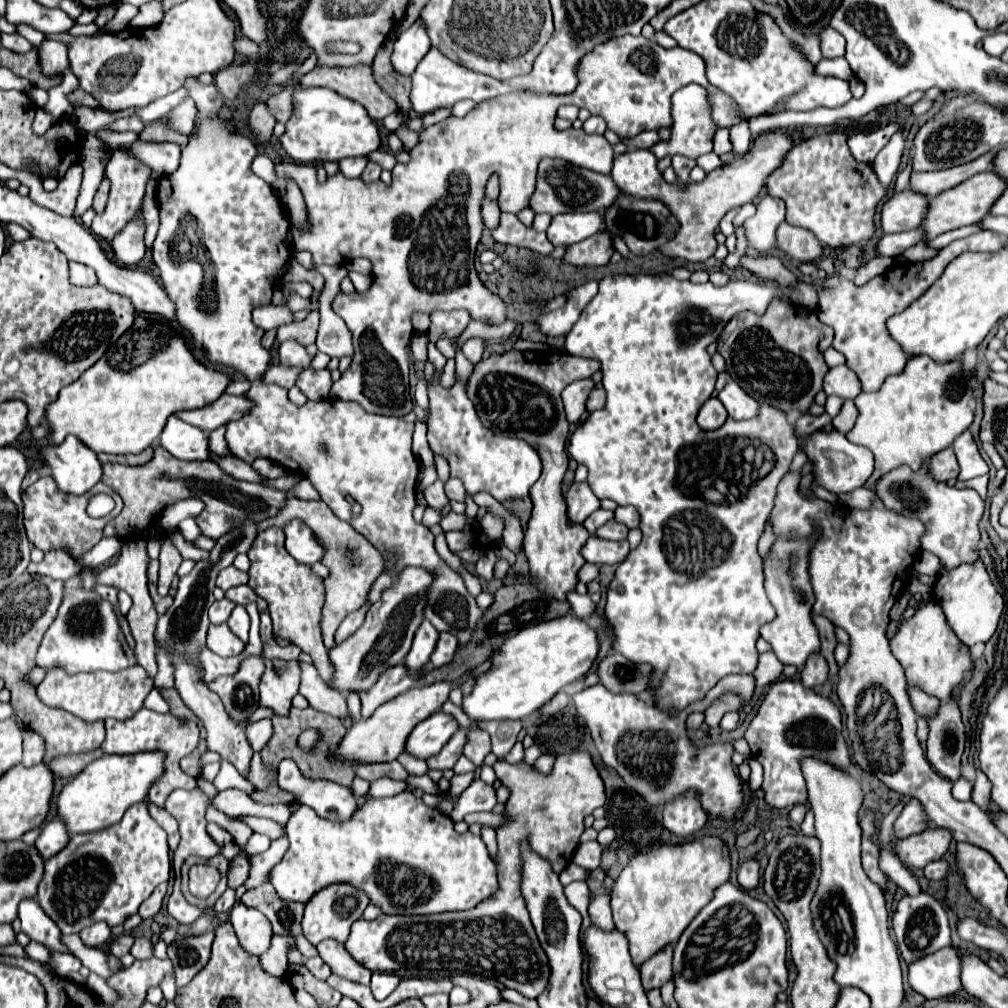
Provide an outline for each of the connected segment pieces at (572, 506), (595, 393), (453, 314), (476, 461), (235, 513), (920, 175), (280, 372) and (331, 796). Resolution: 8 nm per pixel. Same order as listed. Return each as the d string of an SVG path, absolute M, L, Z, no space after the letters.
M574 482L570 486L570 490L566 492L566 506L568 506L568 522L582 524L584 518L600 506L600 500L586 486L586 482L582 482L582 484Z
M604 388L592 390L592 392L590 392L590 398L588 398L588 404L586 404L588 412L598 410L598 408L602 408L604 404L606 404L606 390L604 390Z
M432 310L430 312L430 328L428 328L428 338L438 340L438 338L458 338L462 330L468 326L472 320L470 312L466 310Z
M460 350L456 354L456 384L452 388L442 388L438 382L432 382L428 388L430 396L430 422L428 422L428 442L430 448L442 454L450 464L450 476L460 478L464 488L470 494L488 492L496 500L522 498L530 492L532 484L540 478L542 460L538 452L520 438L492 434L482 426L474 403L466 394L466 382L472 374L472 364Z
M156 444L156 454L148 464L142 466L104 464L102 482L114 488L124 500L124 510L104 528L104 534L124 540L142 538L148 532L150 524L158 520L160 512L166 506L174 504L174 500L184 500L190 496L200 496L206 504L206 510L196 518L196 522L202 528L202 534L210 538L224 536L232 528L240 526L246 518L258 524L270 516L276 516L286 506L288 500L288 492L264 488L262 484L234 480L226 472L220 472L220 468L212 464L212 460L196 460L196 462L178 460L172 454L164 452L164 448L160 448L158 444Z
M988 152L988 156L980 156L980 158L976 158L968 164L948 168L948 170L940 170L940 172L912 172L910 190L918 192L926 198L934 198L936 194L958 186L960 182L968 180L970 176L974 176L978 172L986 172L988 170L988 160L992 156L994 156L994 152Z
M278 364L278 366L270 366L270 370L266 372L264 380L274 382L274 384L278 384L278 386L282 386L282 388L292 388L292 386L296 384L296 378L300 376L302 370L304 370L304 368L282 366L282 364Z
M294 760L280 762L278 786L290 792L300 804L310 806L318 816L330 820L348 820L356 810L356 798L350 788L330 780L306 778Z

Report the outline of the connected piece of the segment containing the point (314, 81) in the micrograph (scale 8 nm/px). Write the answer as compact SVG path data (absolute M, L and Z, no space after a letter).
M370 66L352 68L314 68L298 82L300 88L328 88L344 98L360 102L372 120L382 120L398 112L396 102L374 82Z

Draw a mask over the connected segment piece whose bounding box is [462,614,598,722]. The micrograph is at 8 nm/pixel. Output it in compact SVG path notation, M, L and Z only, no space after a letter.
M564 616L550 622L540 622L536 626L528 626L508 638L498 652L492 654L492 666L486 674L478 676L472 692L462 698L462 710L472 722L484 722L484 720L522 720L530 716L532 712L540 710L562 686L578 680L584 676L592 662L598 656L598 638L594 628L590 628L582 618L578 616Z

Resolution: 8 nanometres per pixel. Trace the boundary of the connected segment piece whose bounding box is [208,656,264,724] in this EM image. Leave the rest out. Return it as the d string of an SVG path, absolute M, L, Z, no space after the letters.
M250 656L242 662L236 674L222 676L208 684L208 688L220 696L228 716L238 724L244 724L250 718L250 714L258 708L258 682L262 670L262 658Z

